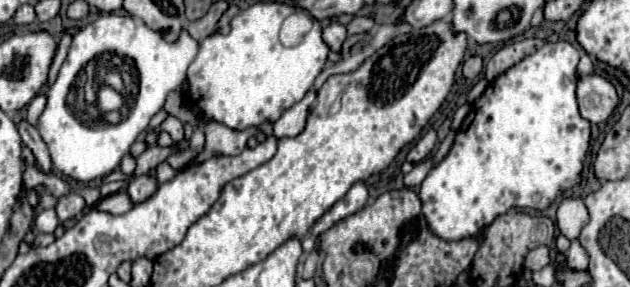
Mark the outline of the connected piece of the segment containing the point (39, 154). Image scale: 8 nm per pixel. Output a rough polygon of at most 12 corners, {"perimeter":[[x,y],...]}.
{"perimeter":[[28,120],[18,122],[22,142],[34,152],[44,174],[52,170],[40,132]]}

